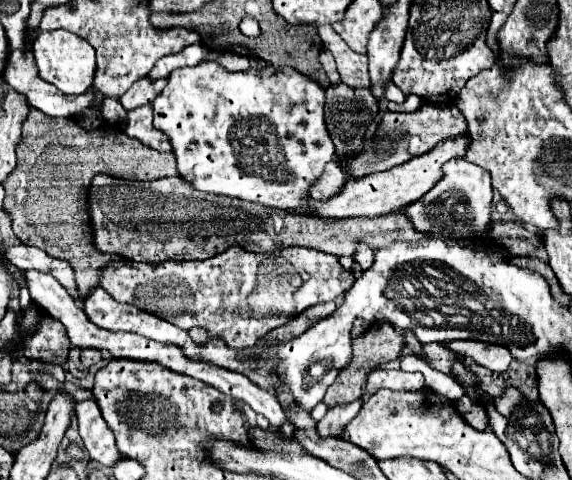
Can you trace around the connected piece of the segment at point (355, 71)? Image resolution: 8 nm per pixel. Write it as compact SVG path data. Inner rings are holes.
M321 25L321 27L317 27L317 31L323 41L323 47L329 49L337 61L341 81L345 85L369 87L371 79L369 79L369 71L367 71L367 57L351 51L347 47L347 43L333 31L331 25Z

